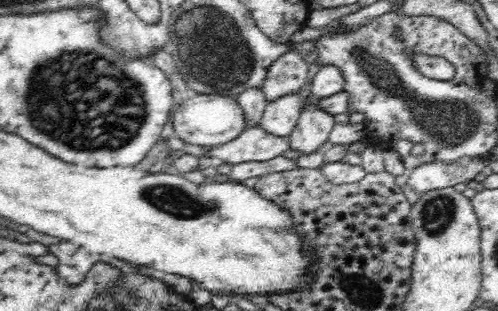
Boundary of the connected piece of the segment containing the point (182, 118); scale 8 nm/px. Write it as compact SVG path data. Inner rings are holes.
M199 93L197 96L183 101L181 106L175 108L172 119L175 134L184 143L211 148L236 140L251 127L243 106L236 97L230 94Z

